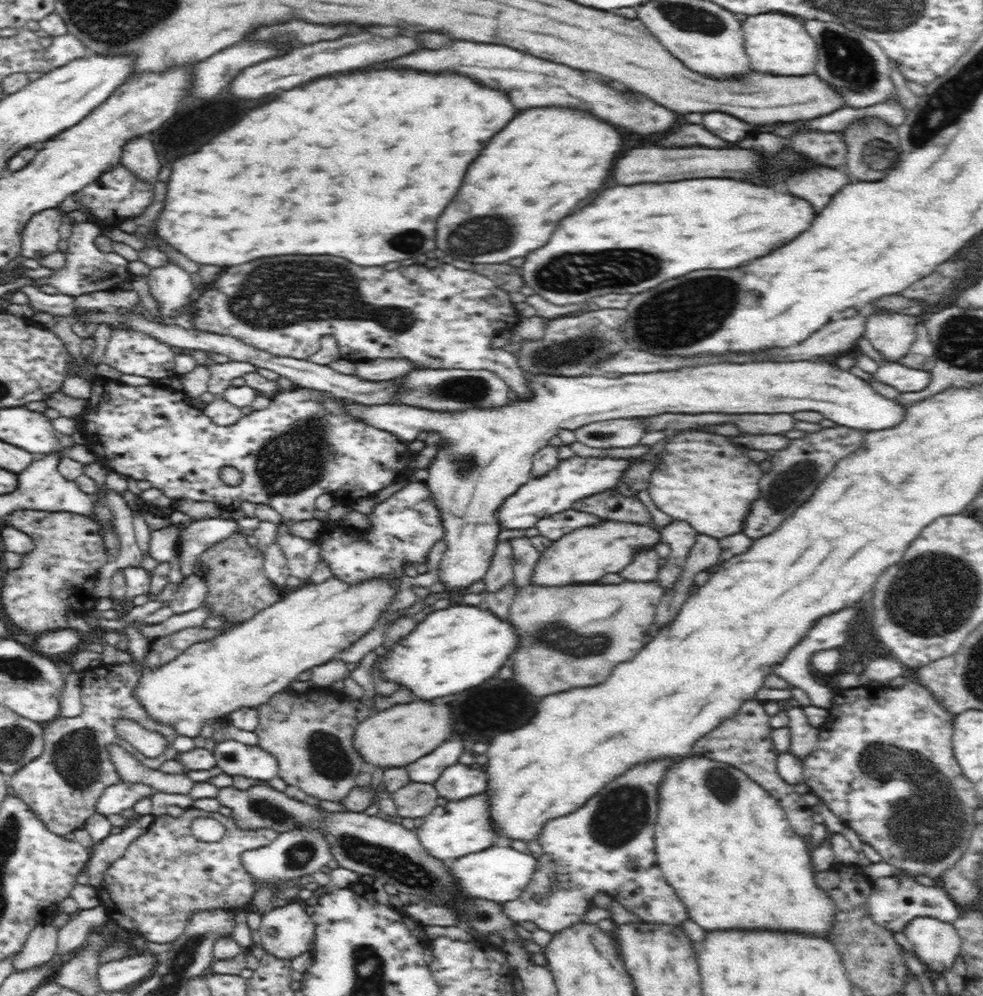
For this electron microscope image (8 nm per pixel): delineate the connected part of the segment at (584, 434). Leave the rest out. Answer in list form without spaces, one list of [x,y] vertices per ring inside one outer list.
[[[614,419],[595,422],[574,429],[576,441],[592,448],[636,446],[646,432],[637,419]]]

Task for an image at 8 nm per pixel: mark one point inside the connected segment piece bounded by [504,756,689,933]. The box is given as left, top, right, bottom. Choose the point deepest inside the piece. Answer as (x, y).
(608, 845)

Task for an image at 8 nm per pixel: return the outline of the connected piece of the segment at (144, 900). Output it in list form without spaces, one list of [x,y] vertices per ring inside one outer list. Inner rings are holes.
[[[194,807],[184,809],[177,817],[168,814],[155,816],[147,831],[129,842],[124,848],[124,854],[118,859],[109,862],[104,870],[101,885],[97,888],[99,902],[107,910],[109,918],[115,920],[118,925],[142,934],[150,942],[171,943],[184,932],[185,924],[194,911],[213,910],[214,907],[245,907],[249,903],[256,890],[256,882],[245,871],[240,856],[246,851],[252,851],[253,848],[265,847],[274,842],[278,835],[268,828],[238,828],[230,816]],[[200,817],[216,819],[226,827],[226,836],[220,842],[198,840],[192,834],[191,824],[195,818]]]

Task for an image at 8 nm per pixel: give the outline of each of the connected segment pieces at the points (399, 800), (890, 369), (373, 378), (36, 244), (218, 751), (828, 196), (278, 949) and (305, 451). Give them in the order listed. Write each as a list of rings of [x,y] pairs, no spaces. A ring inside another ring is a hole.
[[[412,782],[393,792],[390,797],[396,805],[397,816],[416,818],[428,815],[436,807],[437,789],[433,783]]]
[[[885,362],[870,373],[870,381],[882,382],[898,389],[901,393],[922,390],[930,380],[928,370],[902,366],[898,362]]]
[[[361,360],[352,372],[356,378],[366,382],[387,381],[396,375],[403,375],[408,369],[415,369],[416,366],[409,363],[409,360]]]
[[[45,208],[37,212],[24,226],[22,232],[22,256],[42,258],[57,251],[60,239],[60,224],[63,212],[58,208]]]
[[[226,740],[215,746],[215,767],[228,776],[246,776],[252,780],[269,781],[277,776],[276,757],[260,748],[240,741]]]
[[[810,168],[810,172],[790,176],[790,180],[786,180],[786,192],[796,198],[810,200],[814,214],[820,214],[830,204],[834,194],[851,181],[849,176],[836,168]]]
[[[288,900],[285,906],[275,907],[261,916],[261,925],[259,926],[261,948],[267,954],[280,960],[292,961],[303,952],[312,953],[310,944],[314,944],[315,926],[313,917],[310,916],[310,908],[306,908],[306,906],[306,902]]]
[[[96,377],[91,382],[90,396],[87,398],[87,403],[80,418],[91,450],[94,451],[97,458],[100,458],[100,462],[104,464],[103,466],[106,466],[107,463],[114,473],[135,480],[148,480],[148,482],[152,482],[153,486],[164,491],[168,497],[174,500],[175,498],[188,498],[194,501],[218,502],[218,505],[234,504],[234,502],[244,502],[246,500],[246,502],[254,502],[254,504],[268,504],[268,506],[276,508],[284,518],[294,518],[295,522],[302,520],[302,518],[312,518],[312,510],[316,508],[314,505],[316,496],[320,496],[320,494],[336,494],[336,496],[344,496],[344,498],[368,496],[368,494],[386,488],[392,480],[396,480],[396,476],[402,472],[402,468],[413,459],[408,444],[389,432],[364,424],[361,420],[357,420],[357,417],[354,417],[352,413],[345,412],[343,400],[338,400],[333,396],[325,396],[323,392],[299,386],[276,395],[267,408],[253,410],[250,414],[244,415],[236,424],[226,426],[214,424],[210,417],[206,416],[206,413],[198,409],[198,407],[192,404],[186,406],[182,402],[182,393],[178,390],[165,389],[152,383],[134,386],[120,380]],[[228,466],[239,472],[240,480],[237,485],[228,485],[220,477],[222,468],[228,468]]]

